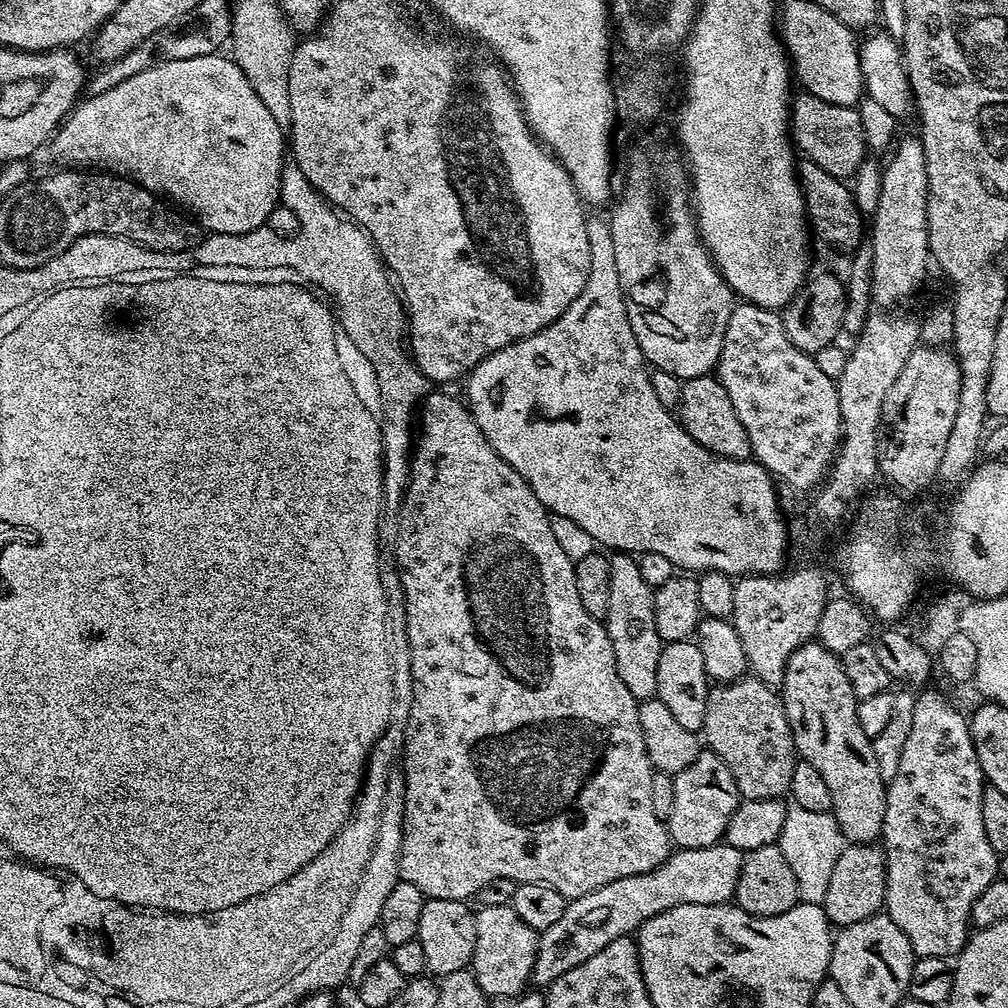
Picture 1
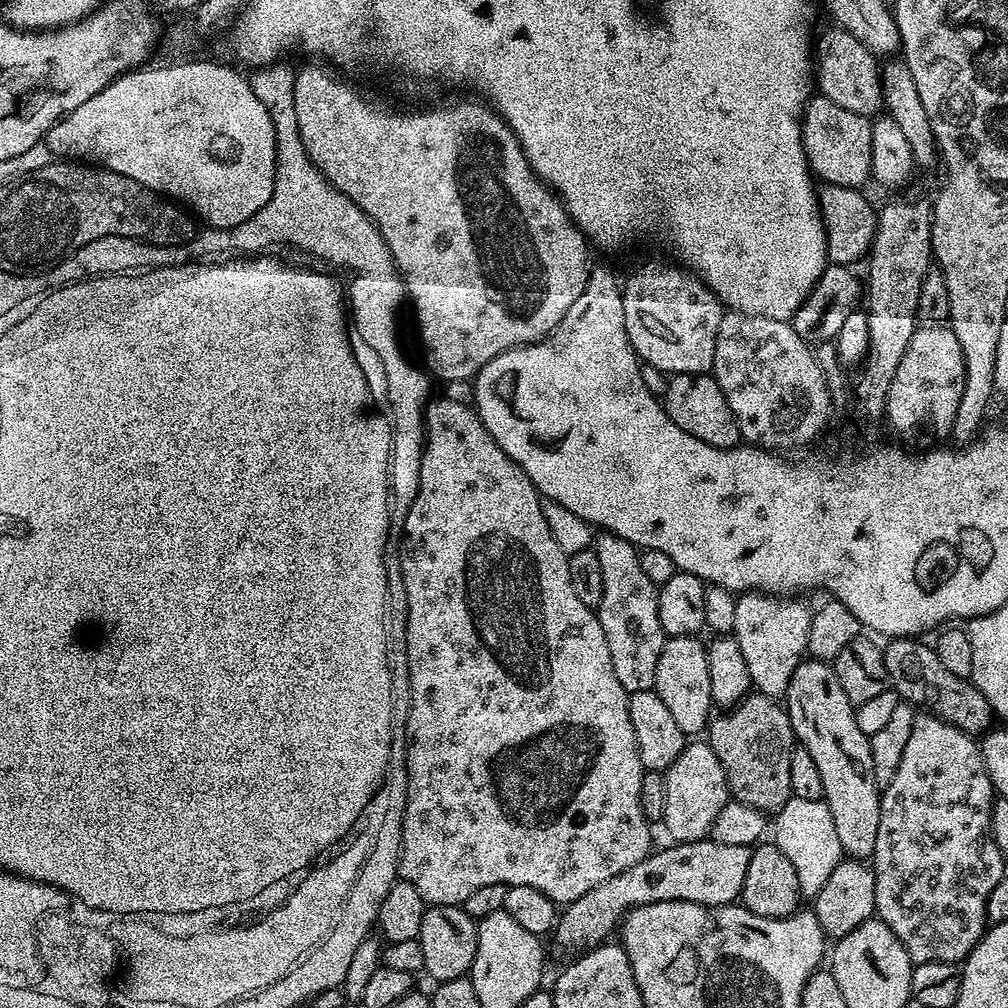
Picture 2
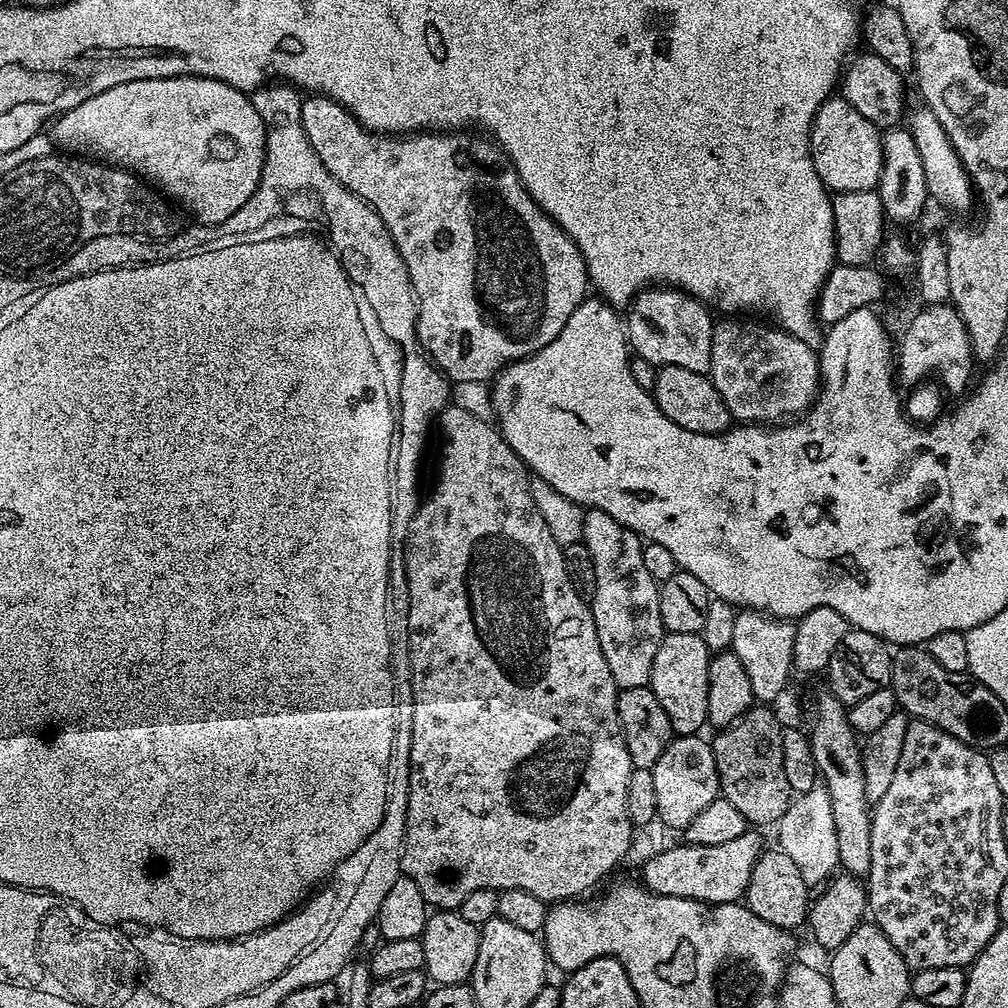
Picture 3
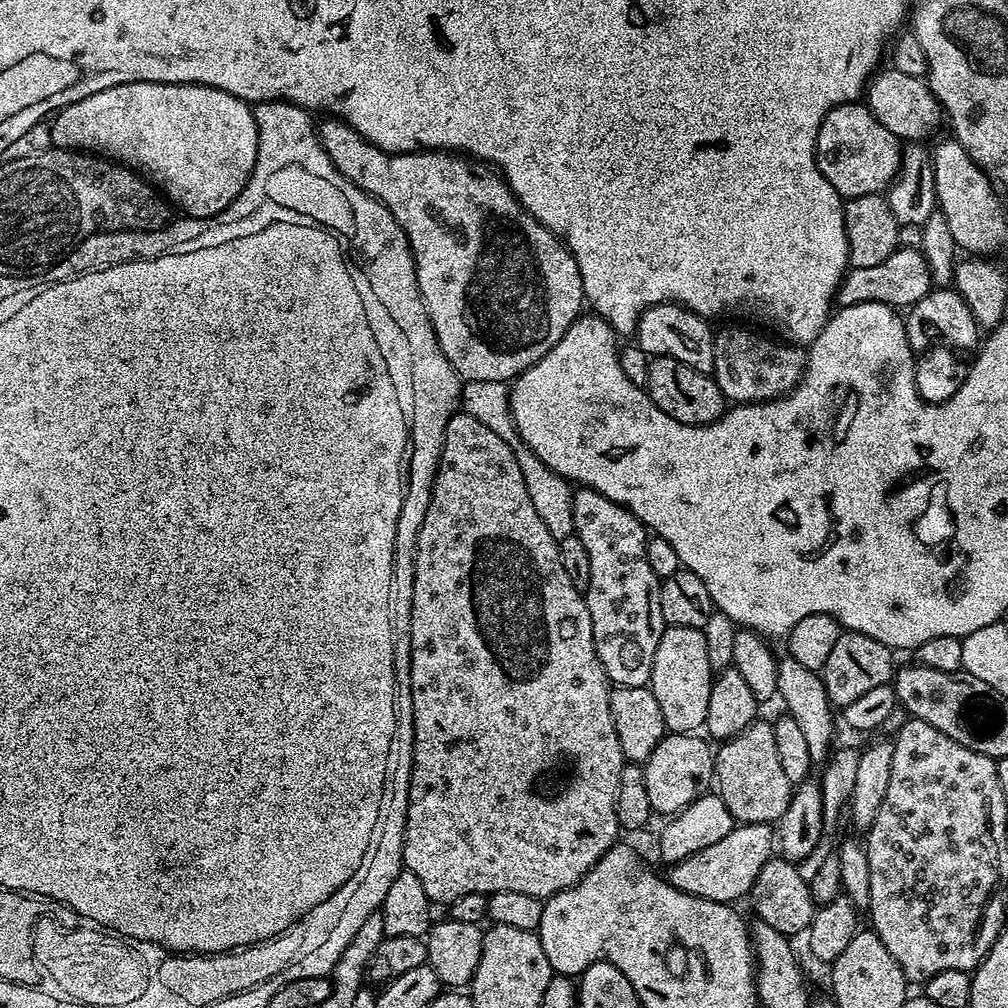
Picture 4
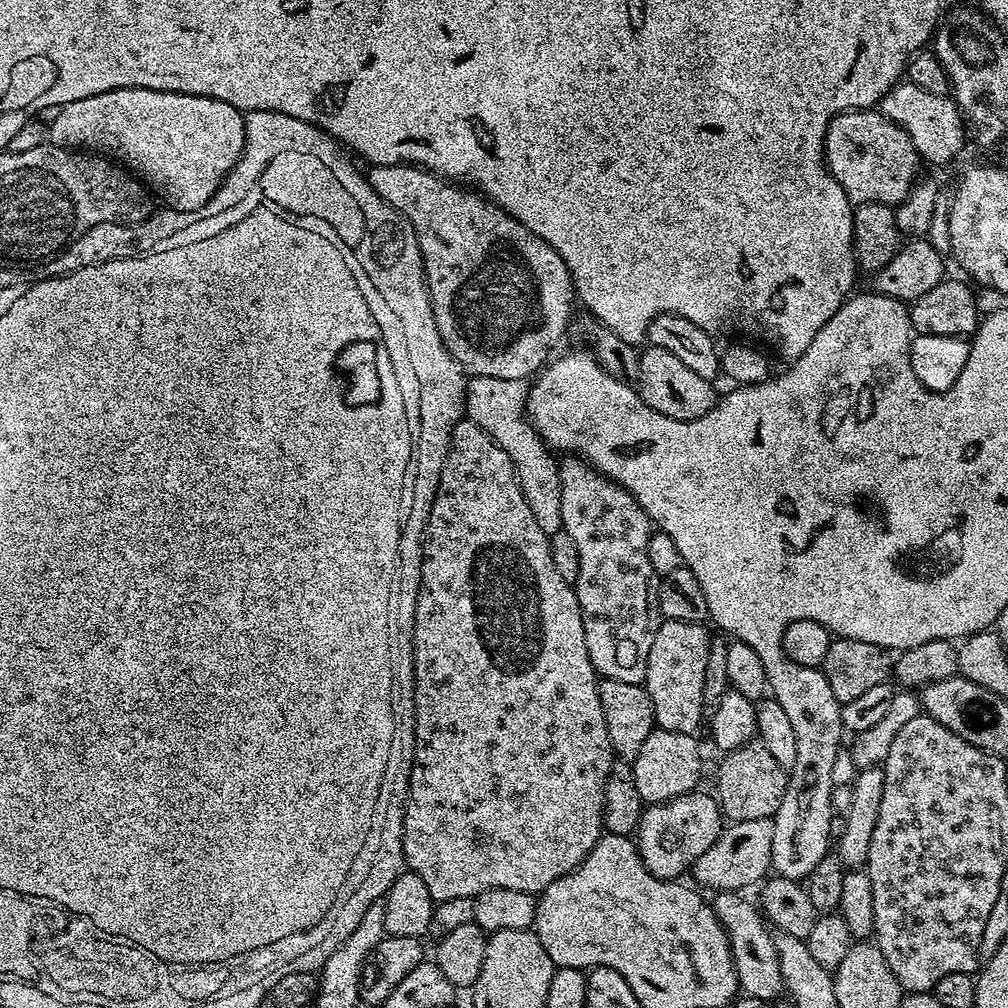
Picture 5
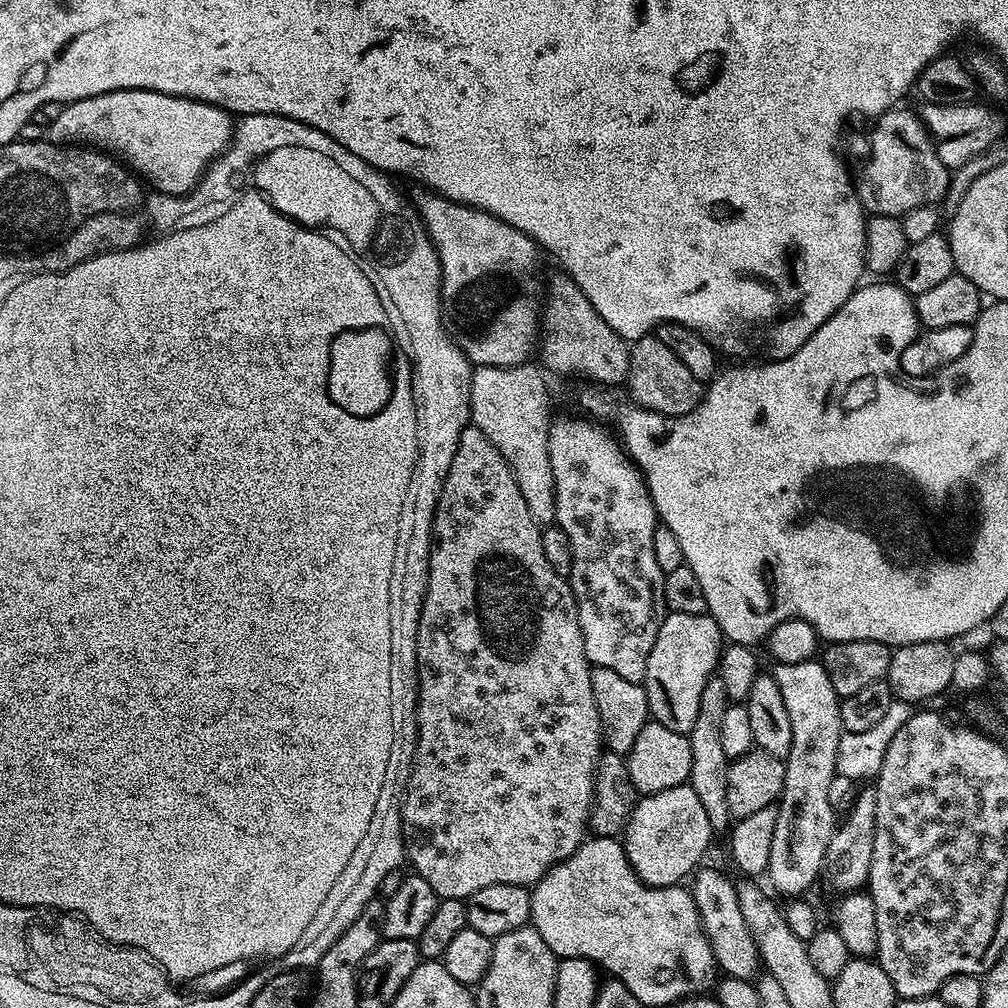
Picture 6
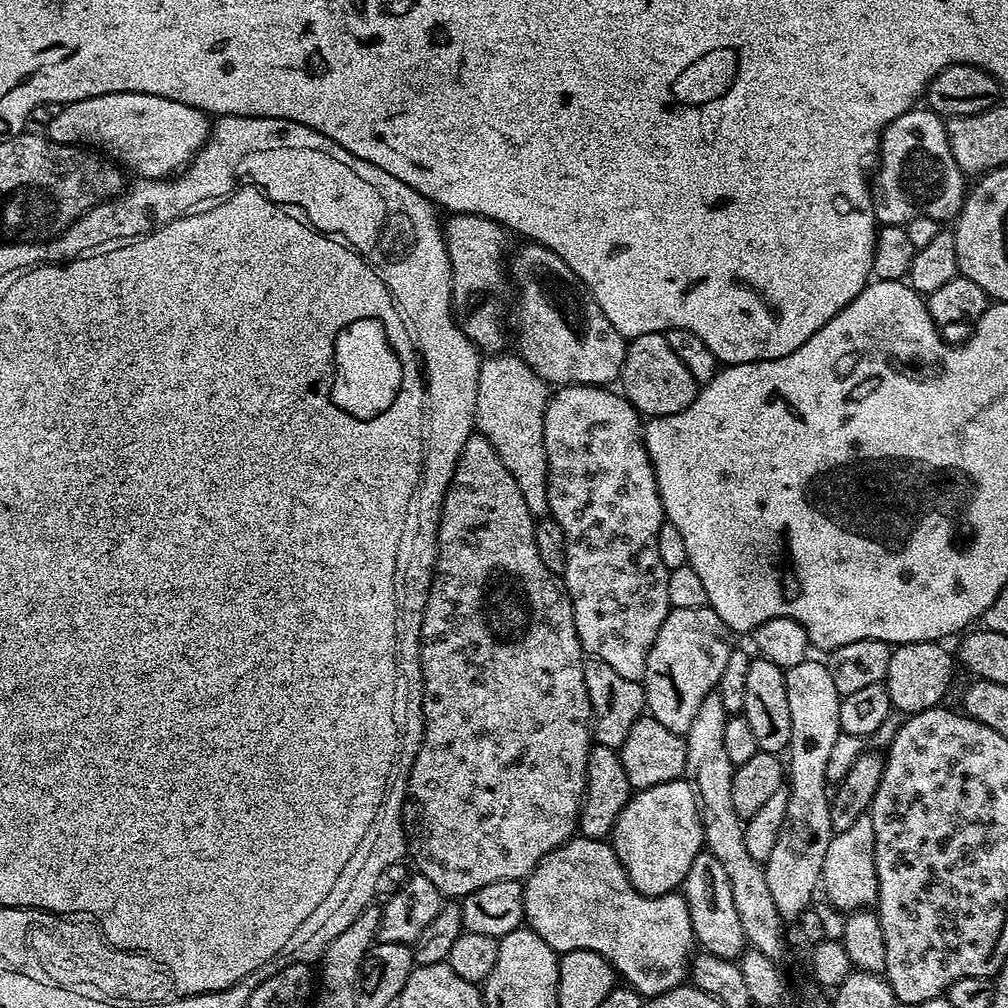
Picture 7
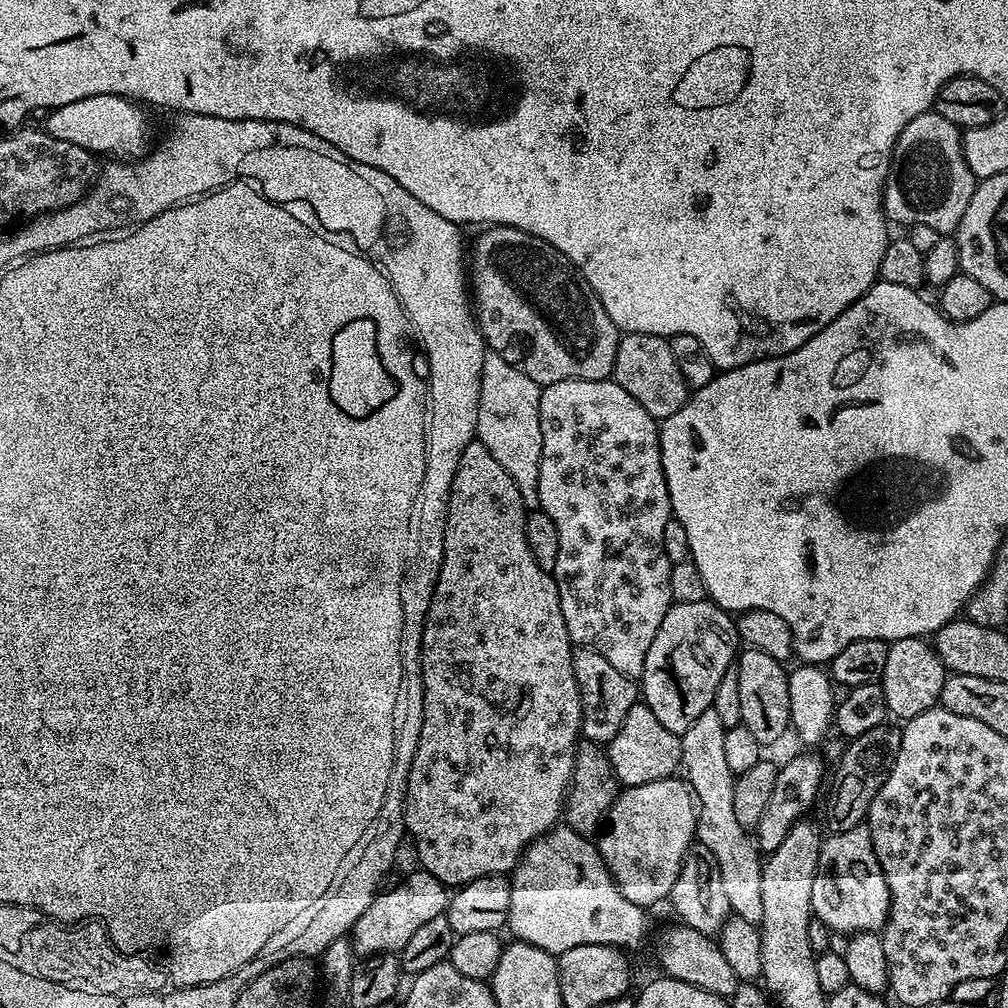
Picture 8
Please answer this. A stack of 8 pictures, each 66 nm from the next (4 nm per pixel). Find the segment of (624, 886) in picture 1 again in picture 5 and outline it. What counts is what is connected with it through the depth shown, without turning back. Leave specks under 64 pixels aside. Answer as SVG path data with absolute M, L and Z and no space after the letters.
M755 820L754 822L738 822L737 824L729 823L720 833L720 837L698 858L694 865L696 872L695 883L697 885L705 884L706 887L712 888L713 893L718 892L735 892L739 893L740 888L748 888L751 884L759 885L761 881L769 875L772 867L772 847L774 846L774 822L771 820Z

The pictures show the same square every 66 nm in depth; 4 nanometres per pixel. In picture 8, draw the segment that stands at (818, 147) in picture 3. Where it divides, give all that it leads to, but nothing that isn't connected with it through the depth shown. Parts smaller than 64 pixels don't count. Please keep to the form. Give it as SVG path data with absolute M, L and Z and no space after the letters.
M934 110L923 112L907 124L896 140L892 161L888 163L888 176L884 180L884 215L889 221L897 220L903 226L921 224L941 234L955 233L956 227L962 222L962 214L966 214L966 206L970 206L977 183L976 175L970 166L966 166L966 158L962 154L961 129Z

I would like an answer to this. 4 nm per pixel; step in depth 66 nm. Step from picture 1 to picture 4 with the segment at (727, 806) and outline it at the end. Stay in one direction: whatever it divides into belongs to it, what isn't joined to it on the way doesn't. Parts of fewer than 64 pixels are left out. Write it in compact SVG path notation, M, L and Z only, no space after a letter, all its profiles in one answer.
M686 732L665 734L658 746L654 746L654 754L650 754L650 758L642 765L646 778L646 794L650 797L653 813L660 815L661 812L664 818L671 818L707 793L714 784L713 759L713 745L703 735Z

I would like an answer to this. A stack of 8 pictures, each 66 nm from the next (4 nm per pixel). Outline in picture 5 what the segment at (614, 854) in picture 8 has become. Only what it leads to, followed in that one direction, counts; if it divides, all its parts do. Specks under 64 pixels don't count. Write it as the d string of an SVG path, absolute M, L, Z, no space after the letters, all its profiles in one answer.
M703 790L687 792L664 804L650 804L641 811L640 827L634 833L640 857L660 880L676 880L684 871L691 869L710 846L714 846L722 831L722 813L715 795L708 796Z

